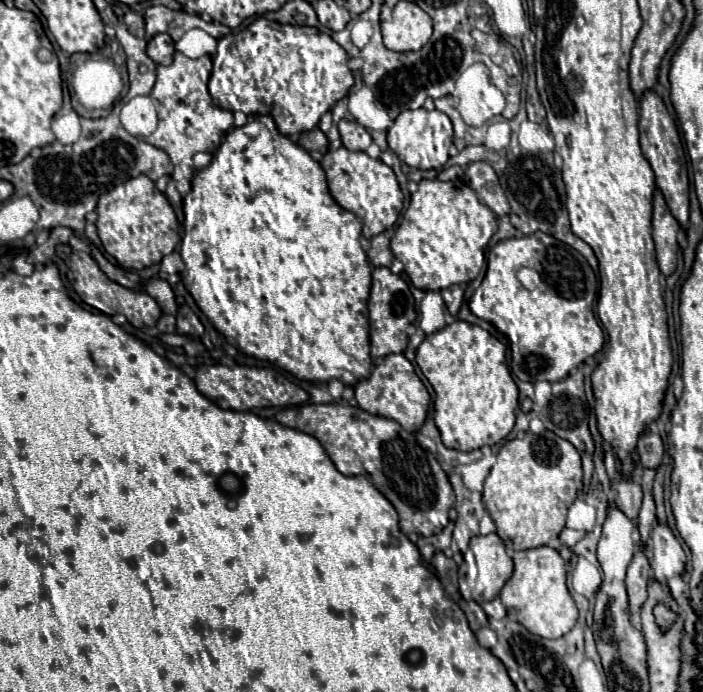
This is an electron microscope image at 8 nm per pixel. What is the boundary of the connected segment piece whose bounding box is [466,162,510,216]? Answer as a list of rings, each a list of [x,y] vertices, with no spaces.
[[[486,162],[468,164],[466,180],[468,180],[468,186],[472,186],[472,190],[478,194],[478,200],[482,204],[486,204],[488,208],[492,208],[498,216],[510,212],[506,194],[490,164],[486,164]]]

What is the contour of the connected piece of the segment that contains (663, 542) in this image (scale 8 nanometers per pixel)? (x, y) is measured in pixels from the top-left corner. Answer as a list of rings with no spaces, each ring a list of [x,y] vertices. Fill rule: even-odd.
[[[658,524],[652,532],[652,578],[660,584],[668,584],[672,576],[680,576],[686,566],[686,554],[664,524]]]

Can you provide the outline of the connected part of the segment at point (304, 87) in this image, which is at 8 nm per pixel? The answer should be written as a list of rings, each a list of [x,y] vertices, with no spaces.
[[[266,18],[254,20],[250,26],[236,32],[226,34],[218,40],[218,50],[212,58],[212,74],[210,74],[210,96],[218,108],[230,112],[244,112],[246,116],[266,114],[272,116],[276,128],[284,136],[294,136],[300,132],[312,130],[318,120],[348,94],[354,84],[354,76],[348,68],[346,50],[334,42],[328,34],[322,34],[318,28],[310,26],[292,26],[270,22]]]

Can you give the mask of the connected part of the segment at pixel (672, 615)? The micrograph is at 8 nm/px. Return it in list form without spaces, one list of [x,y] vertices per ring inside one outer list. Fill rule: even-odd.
[[[656,604],[654,606],[654,618],[656,618],[656,624],[660,626],[660,630],[664,632],[664,630],[668,630],[672,624],[674,624],[674,620],[676,620],[676,612],[672,612],[668,606],[664,606],[664,604]]]

